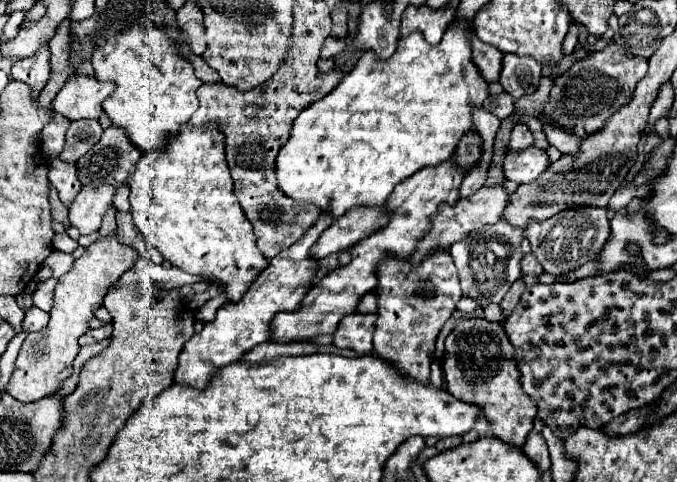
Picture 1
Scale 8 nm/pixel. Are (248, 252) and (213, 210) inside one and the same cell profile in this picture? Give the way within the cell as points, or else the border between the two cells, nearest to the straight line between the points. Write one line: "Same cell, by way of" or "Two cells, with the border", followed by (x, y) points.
Same cell, by way of (237, 226)

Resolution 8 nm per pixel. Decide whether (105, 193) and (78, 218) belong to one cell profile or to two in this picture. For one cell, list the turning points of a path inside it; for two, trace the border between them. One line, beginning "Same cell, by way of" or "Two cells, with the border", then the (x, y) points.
Same cell, by way of (84, 208)

